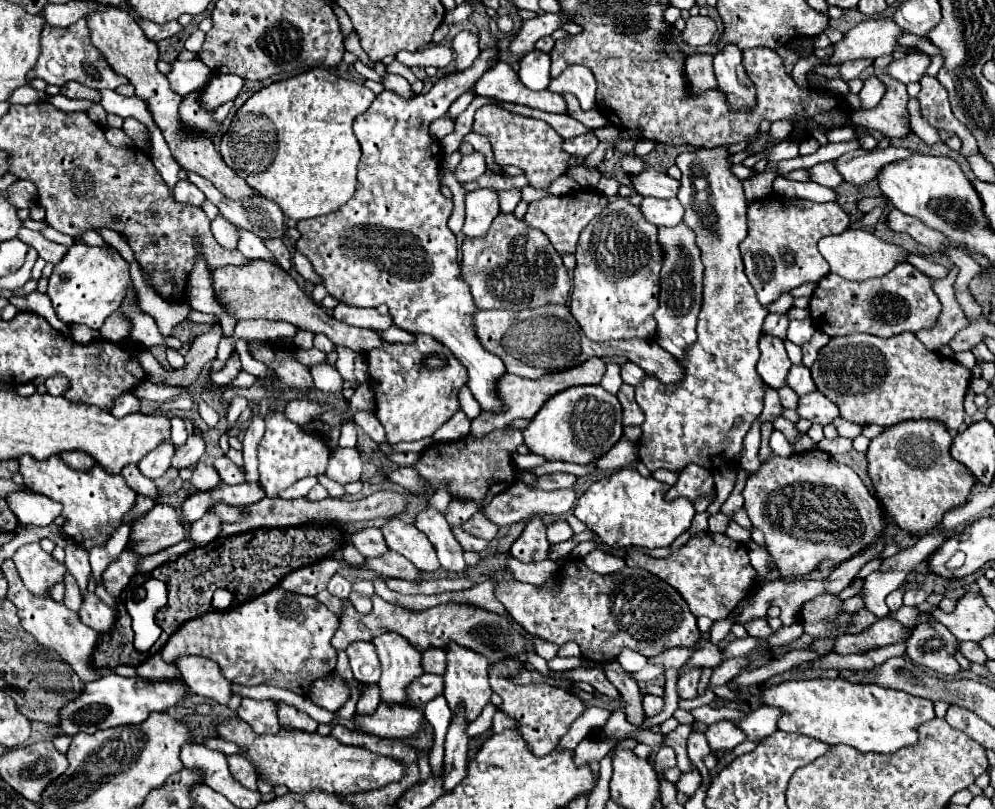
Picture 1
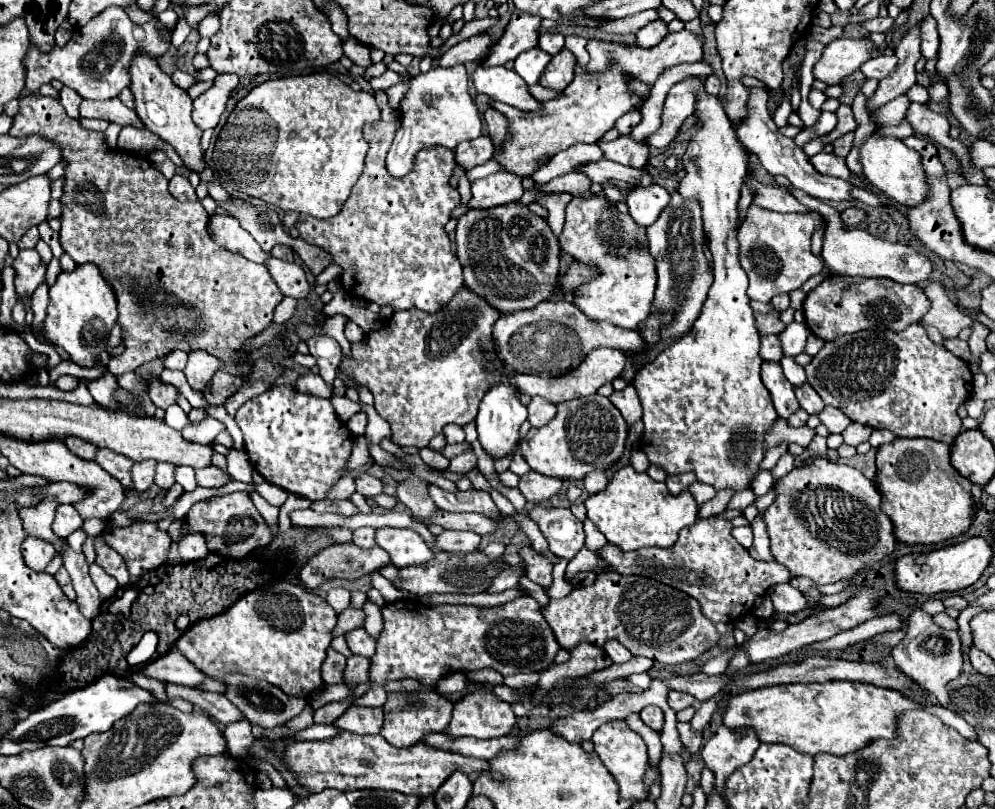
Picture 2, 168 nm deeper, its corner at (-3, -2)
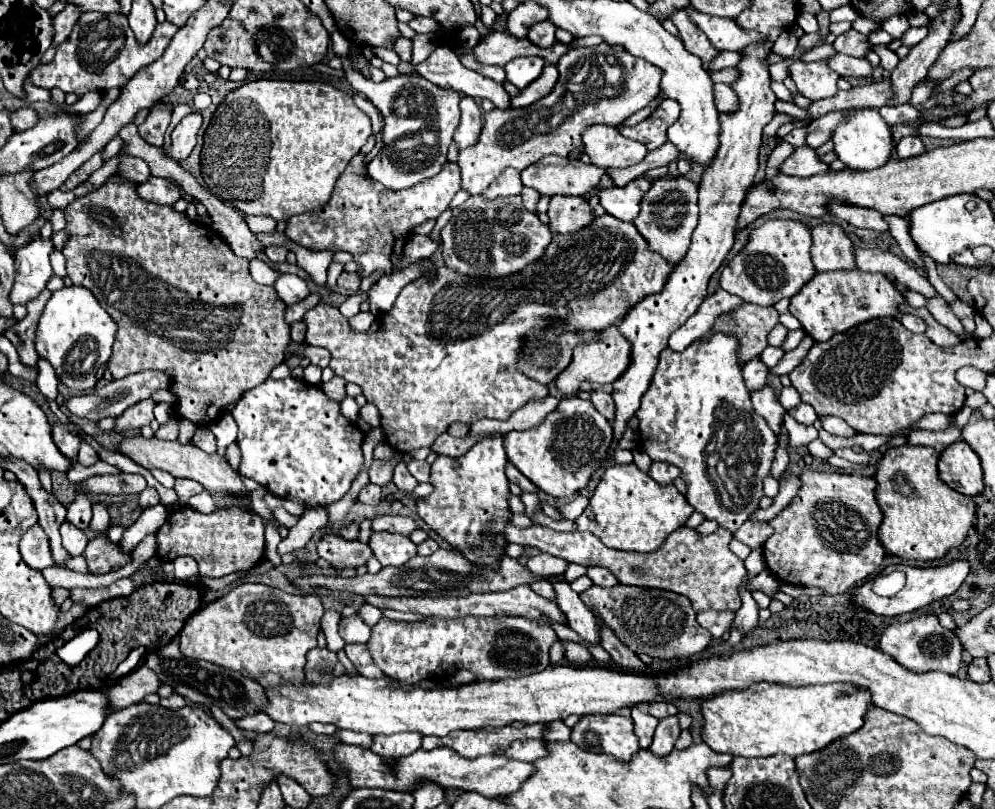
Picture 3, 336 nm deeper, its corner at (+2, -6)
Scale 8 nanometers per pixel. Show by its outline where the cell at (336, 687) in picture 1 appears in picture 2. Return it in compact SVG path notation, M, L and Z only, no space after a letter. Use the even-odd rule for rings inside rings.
M350 656L348 664L344 668L344 676L342 680L348 684L362 684L368 680L368 668L370 668L370 660L364 660L362 656Z

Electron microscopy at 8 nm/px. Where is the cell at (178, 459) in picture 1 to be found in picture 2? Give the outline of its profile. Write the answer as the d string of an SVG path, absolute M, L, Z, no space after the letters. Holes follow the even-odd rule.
M160 462L158 468L156 468L156 478L154 478L154 482L156 482L160 488L168 490L168 488L172 488L172 484L174 484L174 472L176 472L176 464Z

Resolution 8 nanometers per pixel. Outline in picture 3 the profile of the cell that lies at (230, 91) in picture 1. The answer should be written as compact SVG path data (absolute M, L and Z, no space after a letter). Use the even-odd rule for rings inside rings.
M189 114L185 116L171 132L171 146L165 148L167 158L175 160L175 162L183 162L191 150L195 148L197 142L197 132L201 128L201 114Z

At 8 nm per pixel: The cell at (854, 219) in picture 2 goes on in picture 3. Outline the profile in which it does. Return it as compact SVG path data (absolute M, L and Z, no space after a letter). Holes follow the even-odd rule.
M821 224L811 230L811 260L817 272L853 270L855 252L853 242L837 224Z

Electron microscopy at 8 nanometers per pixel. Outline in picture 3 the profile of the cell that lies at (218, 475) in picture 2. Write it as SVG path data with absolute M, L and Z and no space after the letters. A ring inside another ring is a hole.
M175 480L175 494L179 496L179 500L175 502L177 506L185 506L187 498L191 498L193 494L203 492L203 488L199 488L199 484L195 484L195 480Z

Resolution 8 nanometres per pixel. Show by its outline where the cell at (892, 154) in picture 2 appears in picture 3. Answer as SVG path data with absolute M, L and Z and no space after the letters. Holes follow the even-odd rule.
M871 108L847 112L845 118L833 130L831 140L835 144L835 152L837 152L839 160L853 170L871 170L871 168L883 166L891 158L891 152L895 148L889 126L881 118L879 110L871 110Z

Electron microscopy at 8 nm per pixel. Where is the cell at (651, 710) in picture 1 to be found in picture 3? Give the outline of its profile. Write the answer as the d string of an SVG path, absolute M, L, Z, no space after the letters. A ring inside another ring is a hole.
M633 708L631 710L631 718L633 718L633 732L639 736L639 746L641 748L649 748L651 742L653 742L653 732L655 732L655 726L657 726L657 718L641 712L639 708Z

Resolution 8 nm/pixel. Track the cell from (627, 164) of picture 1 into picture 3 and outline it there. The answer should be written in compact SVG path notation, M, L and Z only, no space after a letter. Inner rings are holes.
M593 124L583 130L585 154L595 166L601 168L627 168L643 160L647 148L635 140L629 140L619 134L615 126Z

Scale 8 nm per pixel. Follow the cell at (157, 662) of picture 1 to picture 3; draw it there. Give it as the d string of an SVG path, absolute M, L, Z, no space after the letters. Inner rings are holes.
M257 712L257 714L251 714L251 716L245 716L239 720L239 728L243 730L249 730L249 732L271 732L275 728L275 722L263 714L263 712Z

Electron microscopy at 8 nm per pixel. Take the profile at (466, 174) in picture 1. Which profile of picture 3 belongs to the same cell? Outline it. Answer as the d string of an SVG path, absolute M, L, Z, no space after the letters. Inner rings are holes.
M469 96L461 98L459 108L461 108L461 122L459 122L459 128L455 130L453 140L457 142L457 148L465 148L465 146L475 144L475 140L479 138L479 132L481 132L481 108Z

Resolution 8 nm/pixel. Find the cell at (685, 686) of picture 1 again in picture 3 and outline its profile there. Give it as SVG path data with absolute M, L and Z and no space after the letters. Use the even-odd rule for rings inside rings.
M653 702L653 704L649 704L649 708L647 708L647 712L651 714L651 716L655 716L655 718L665 718L665 716L673 716L675 712L677 712L677 708L675 708L675 704L671 704L671 702Z

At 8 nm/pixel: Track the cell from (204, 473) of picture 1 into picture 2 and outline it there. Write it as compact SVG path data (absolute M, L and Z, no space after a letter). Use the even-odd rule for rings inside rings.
M180 466L180 468L176 468L176 482L178 484L182 484L182 488L184 490L196 490L196 472L194 472L194 468L188 468L188 466Z

